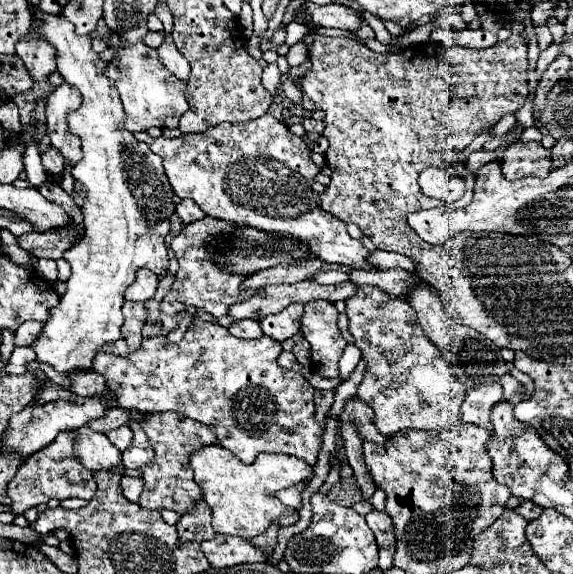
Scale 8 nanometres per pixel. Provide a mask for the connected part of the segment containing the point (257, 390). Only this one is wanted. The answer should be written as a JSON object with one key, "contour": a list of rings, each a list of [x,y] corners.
{"contour":[[[193,315],[191,325],[187,327],[179,343],[167,341],[167,337],[147,337],[141,347],[129,357],[117,357],[111,353],[99,353],[93,361],[97,373],[101,373],[109,389],[117,395],[119,405],[125,409],[137,409],[141,413],[161,413],[161,411],[179,411],[191,419],[197,419],[209,425],[221,447],[229,449],[243,463],[253,463],[257,453],[285,453],[297,459],[307,461],[309,465],[317,463],[317,453],[321,449],[323,427],[313,421],[315,413],[315,389],[309,381],[291,369],[283,369],[277,363],[281,345],[271,337],[259,339],[239,339],[233,337],[227,327],[217,323],[207,323]]]}

